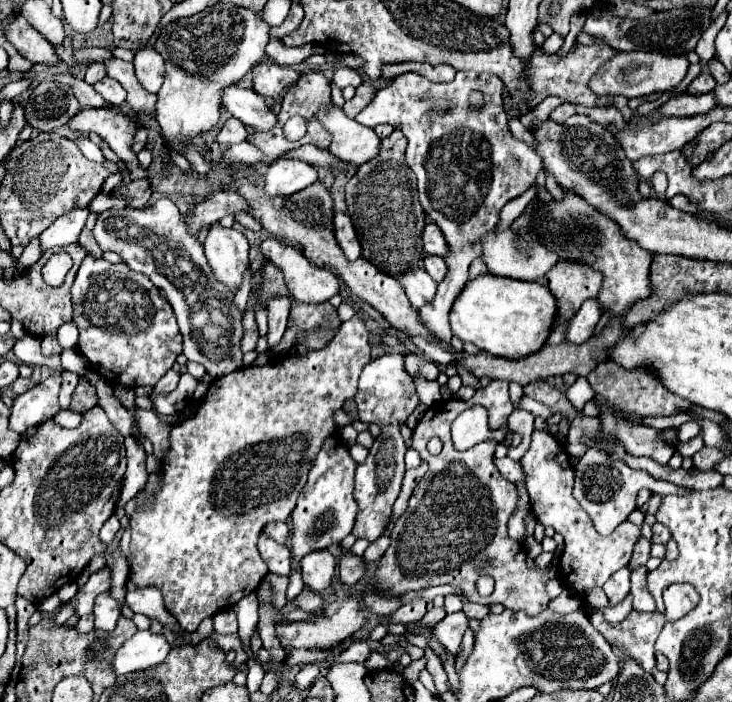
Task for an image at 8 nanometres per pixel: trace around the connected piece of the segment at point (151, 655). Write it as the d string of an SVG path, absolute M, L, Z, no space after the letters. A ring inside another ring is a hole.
M137 631L133 639L117 651L113 659L115 675L125 675L131 671L143 671L159 665L171 651L165 635L153 635L151 631Z

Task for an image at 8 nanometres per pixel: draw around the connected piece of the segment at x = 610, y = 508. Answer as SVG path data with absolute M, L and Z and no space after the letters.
M591 447L581 457L581 461L575 467L575 489L573 489L573 497L589 513L595 529L601 535L613 533L615 527L629 517L629 513L635 509L637 491L643 489L643 487L647 487L647 489L651 489L651 491L655 491L659 495L681 495L681 493L687 493L689 491L689 489L677 487L677 485L673 485L669 481L653 479L643 469L631 469L621 459L613 459L611 455L607 455L605 451L597 449L597 447Z

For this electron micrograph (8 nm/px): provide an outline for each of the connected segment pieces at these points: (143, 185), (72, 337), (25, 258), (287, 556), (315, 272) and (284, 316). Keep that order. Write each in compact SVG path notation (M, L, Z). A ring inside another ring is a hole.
M141 179L141 181L129 181L129 183L121 183L115 191L113 191L115 197L125 197L125 205L127 207L145 207L149 197L151 197L151 187L149 187L149 181L147 179Z
M65 323L57 329L57 339L61 343L63 349L67 347L77 347L77 337L79 337L79 331L75 327L75 323Z
M36 237L24 248L22 255L18 259L18 268L24 270L36 263L42 255L39 238Z
M265 533L259 535L259 553L263 561L269 565L271 573L279 575L289 575L291 573L291 551L285 545L277 545L271 539L263 537Z
M269 237L261 243L261 251L283 273L285 285L297 303L323 303L323 301L329 301L335 293L339 293L337 277L329 269L325 269L325 267L321 269L321 267L315 267L313 263L309 263L297 247Z
M273 297L267 301L267 309L269 309L269 347L275 347L285 329L287 329L287 319L289 319L289 307L291 307L291 299L285 297Z

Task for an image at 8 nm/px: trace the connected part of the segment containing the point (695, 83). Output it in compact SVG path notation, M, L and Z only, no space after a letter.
M701 73L699 77L695 77L691 81L691 85L687 87L687 93L689 95L701 95L701 93L709 93L715 89L715 79L711 77L711 73Z

